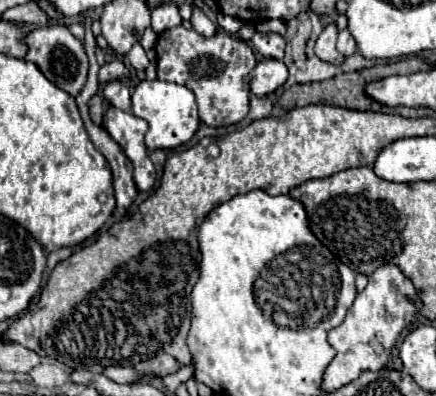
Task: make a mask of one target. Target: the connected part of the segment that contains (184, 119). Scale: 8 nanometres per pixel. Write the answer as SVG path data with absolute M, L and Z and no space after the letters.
M146 79L136 85L132 93L132 113L148 121L146 147L150 151L152 149L174 149L190 141L200 125L194 93L188 87L182 87L178 83L168 83L168 81L158 81L158 79L154 81Z

